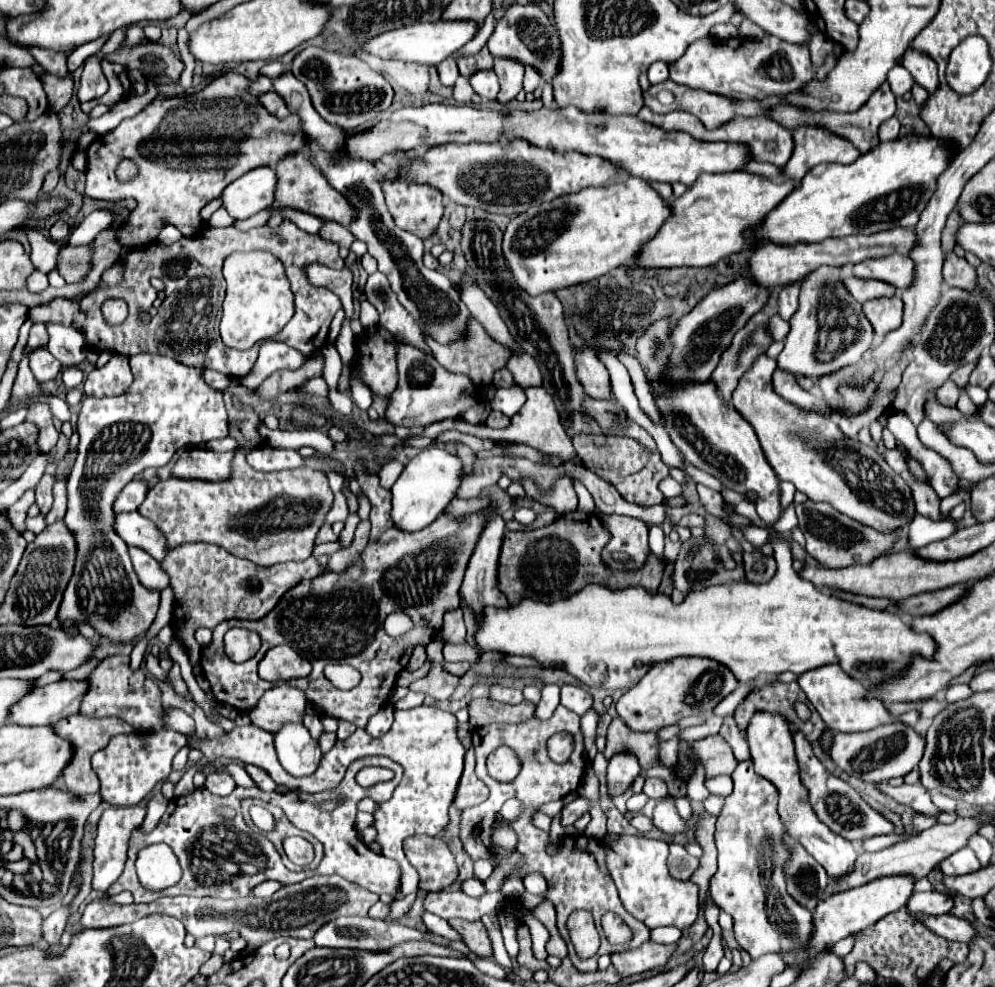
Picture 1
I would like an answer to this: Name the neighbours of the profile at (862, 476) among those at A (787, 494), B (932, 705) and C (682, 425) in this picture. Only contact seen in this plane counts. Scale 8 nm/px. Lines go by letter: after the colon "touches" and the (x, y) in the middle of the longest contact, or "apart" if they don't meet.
A: touches (791, 483)
B: apart
C: touches (758, 440)

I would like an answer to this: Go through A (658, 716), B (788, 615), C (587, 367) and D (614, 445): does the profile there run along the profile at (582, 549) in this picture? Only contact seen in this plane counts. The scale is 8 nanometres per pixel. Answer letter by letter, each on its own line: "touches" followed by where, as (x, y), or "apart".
A: apart
B: touches (581, 587)
C: apart
D: apart

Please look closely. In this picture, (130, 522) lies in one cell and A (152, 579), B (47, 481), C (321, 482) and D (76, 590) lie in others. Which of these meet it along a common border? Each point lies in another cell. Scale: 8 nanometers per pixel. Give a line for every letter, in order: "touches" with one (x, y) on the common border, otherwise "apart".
A: touches (145, 551)
B: apart
C: touches (156, 526)
D: touches (117, 534)

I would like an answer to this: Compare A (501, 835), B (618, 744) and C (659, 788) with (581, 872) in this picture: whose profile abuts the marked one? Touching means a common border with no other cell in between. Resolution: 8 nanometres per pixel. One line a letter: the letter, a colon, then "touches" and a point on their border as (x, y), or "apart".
A: touches (516, 834)
B: apart
C: apart

